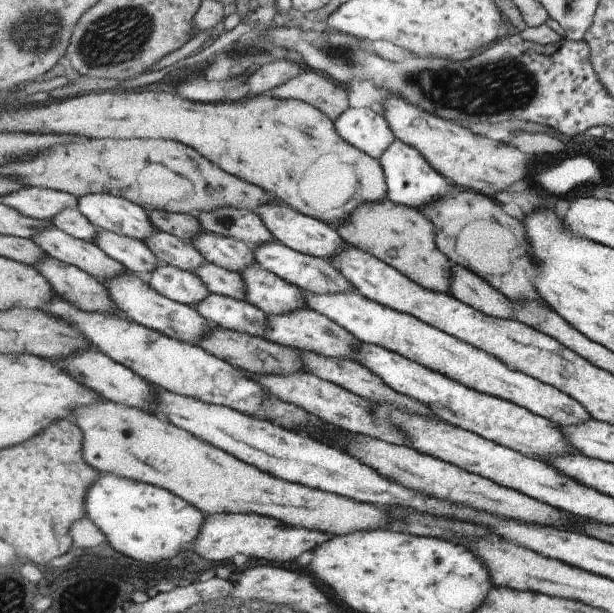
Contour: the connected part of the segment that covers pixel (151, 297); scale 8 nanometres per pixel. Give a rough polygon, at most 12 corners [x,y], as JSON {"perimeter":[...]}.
{"perimeter":[[132,270],[104,284],[127,318],[199,346],[215,325]]}

